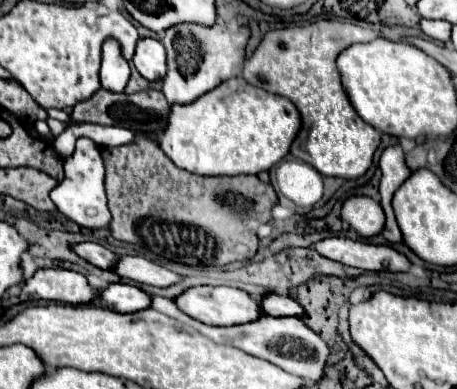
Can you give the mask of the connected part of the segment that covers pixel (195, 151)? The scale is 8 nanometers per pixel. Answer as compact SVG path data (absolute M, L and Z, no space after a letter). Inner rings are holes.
M231 78L191 104L173 104L167 126L151 138L177 168L203 176L237 176L273 168L289 152L299 128L299 110L291 100Z

